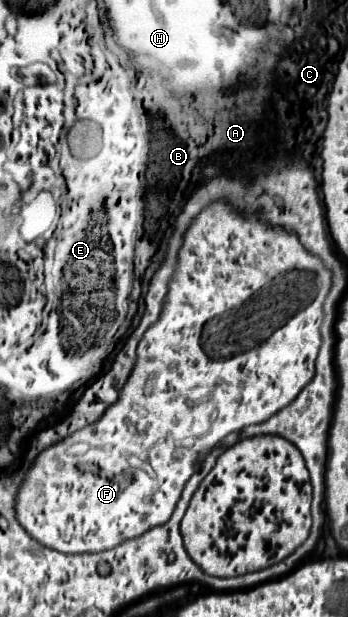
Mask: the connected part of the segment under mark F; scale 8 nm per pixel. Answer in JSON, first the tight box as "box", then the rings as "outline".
{"box":[17,202,331,554],"outline":[[[215,202],[215,204],[207,206],[193,220],[191,228],[185,234],[185,242],[181,246],[179,260],[177,260],[177,272],[169,284],[169,294],[163,302],[161,318],[157,320],[157,324],[153,324],[145,332],[143,340],[139,342],[137,364],[135,364],[135,368],[129,376],[129,382],[125,384],[117,404],[113,404],[113,408],[109,408],[105,412],[105,416],[101,416],[101,420],[97,420],[97,424],[91,424],[89,428],[81,428],[81,432],[75,432],[73,436],[67,436],[65,440],[61,440],[61,444],[41,452],[41,456],[29,468],[25,480],[19,488],[19,496],[17,496],[17,518],[19,518],[21,526],[43,546],[49,546],[63,554],[83,554],[83,552],[109,550],[129,538],[139,536],[141,532],[169,520],[185,482],[191,478],[191,474],[195,474],[201,468],[201,462],[205,460],[209,450],[221,438],[225,438],[229,432],[243,430],[245,426],[265,422],[279,408],[287,406],[297,396],[297,392],[301,392],[301,388],[313,378],[315,358],[317,358],[317,352],[321,346],[321,336],[319,336],[319,326],[323,320],[321,304],[329,292],[329,284],[331,284],[331,272],[327,268],[323,268],[323,264],[321,264],[321,260],[317,260],[317,256],[309,256],[309,252],[305,252],[305,248],[301,248],[301,242],[297,240],[297,236],[283,232],[279,228],[273,228],[273,226],[261,224],[251,216],[241,218],[225,202]]]}

